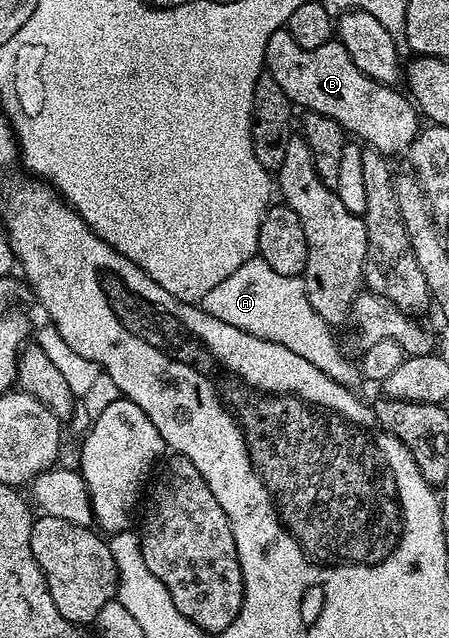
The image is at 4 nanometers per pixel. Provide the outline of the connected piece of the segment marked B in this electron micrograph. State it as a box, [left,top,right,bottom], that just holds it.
[264,30,422,154]

